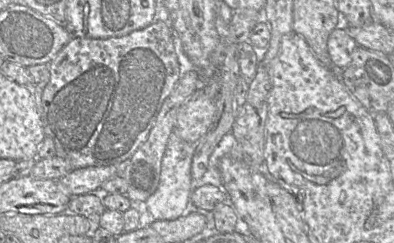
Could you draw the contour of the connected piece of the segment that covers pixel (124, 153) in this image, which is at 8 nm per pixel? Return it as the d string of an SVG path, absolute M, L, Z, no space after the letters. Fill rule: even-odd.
M156 19L149 26L135 30L122 37L105 39L72 37L49 63L50 78L42 92L43 112L41 115L45 136L53 139L55 155L65 159L74 169L92 166L118 166L122 161L130 158L139 146L145 142L155 124L158 113L165 99L172 93L181 75L182 68L178 62L174 47L174 32L168 20Z

